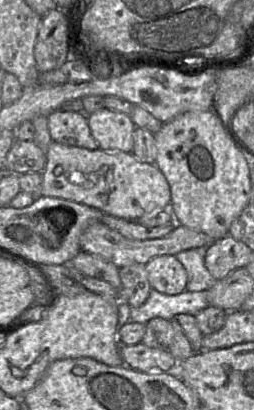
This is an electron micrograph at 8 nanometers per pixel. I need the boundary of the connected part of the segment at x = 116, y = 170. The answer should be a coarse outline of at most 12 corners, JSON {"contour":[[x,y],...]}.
{"contour":[[52,141],[40,196],[127,221],[171,207],[155,164]]}

